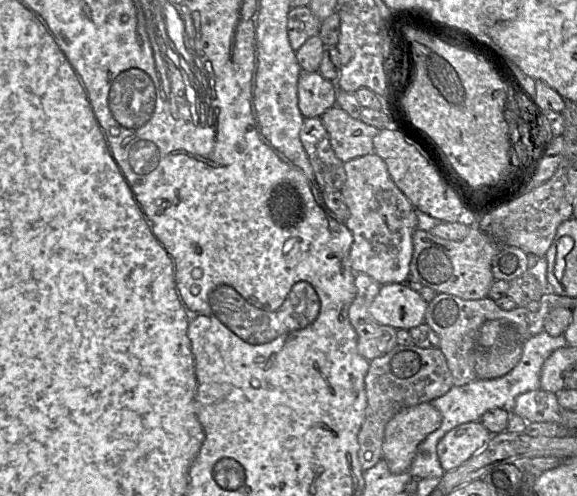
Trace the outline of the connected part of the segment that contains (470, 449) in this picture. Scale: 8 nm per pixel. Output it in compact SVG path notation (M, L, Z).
M480 421L454 427L437 444L437 455L442 468L447 472L459 467L481 451L491 436Z

